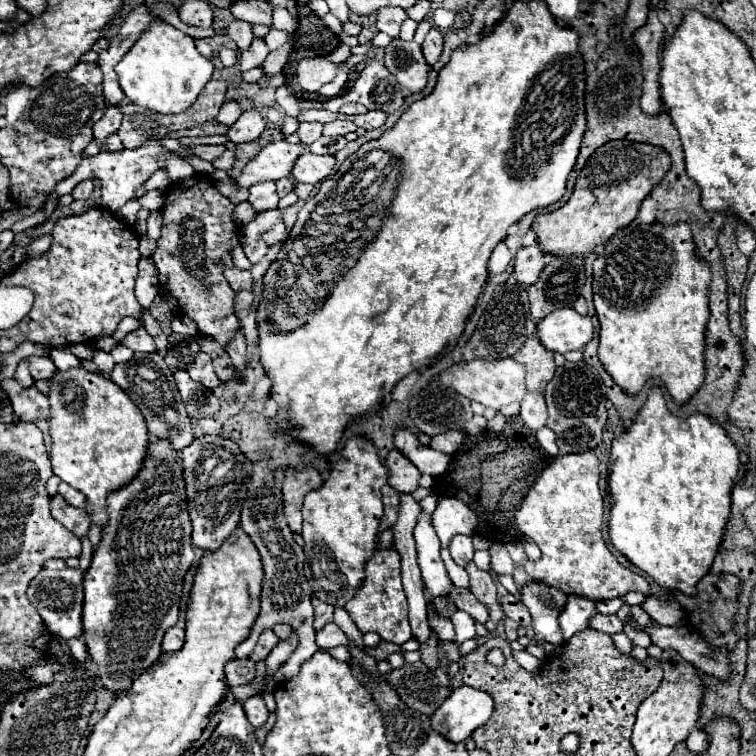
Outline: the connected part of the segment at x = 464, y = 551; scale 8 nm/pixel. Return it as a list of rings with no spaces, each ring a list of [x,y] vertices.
[[[462,534],[454,536],[452,542],[450,542],[450,554],[452,554],[452,558],[454,558],[454,562],[456,562],[458,566],[468,564],[468,562],[472,560],[472,554],[474,554],[470,536],[462,536]]]

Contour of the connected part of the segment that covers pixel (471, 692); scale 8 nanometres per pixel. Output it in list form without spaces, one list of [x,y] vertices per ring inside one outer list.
[[[460,686],[454,688],[438,712],[430,716],[430,726],[448,740],[462,742],[480,724],[486,724],[492,708],[494,702],[490,694],[470,686]]]

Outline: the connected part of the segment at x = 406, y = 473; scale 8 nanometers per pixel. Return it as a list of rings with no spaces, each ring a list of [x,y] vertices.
[[[396,448],[390,450],[390,456],[384,462],[390,470],[388,474],[388,484],[396,490],[396,492],[414,492],[418,488],[418,478],[420,472],[418,468],[406,458],[402,456],[402,452],[398,452]]]

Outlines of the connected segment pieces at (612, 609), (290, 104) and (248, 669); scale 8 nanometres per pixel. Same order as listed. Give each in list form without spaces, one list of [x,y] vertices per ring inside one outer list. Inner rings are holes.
[[[613,598],[606,601],[596,602],[597,611],[602,614],[616,614],[623,604],[622,598]]]
[[[282,84],[278,90],[276,90],[276,104],[282,108],[284,114],[288,116],[298,116],[300,112],[300,106],[298,106],[298,98],[288,90],[286,84]]]
[[[234,658],[234,660],[230,660],[230,662],[226,664],[224,672],[226,672],[228,686],[234,688],[234,686],[246,684],[246,682],[250,682],[250,680],[254,678],[254,662],[248,660],[248,658],[246,658],[246,660]]]

